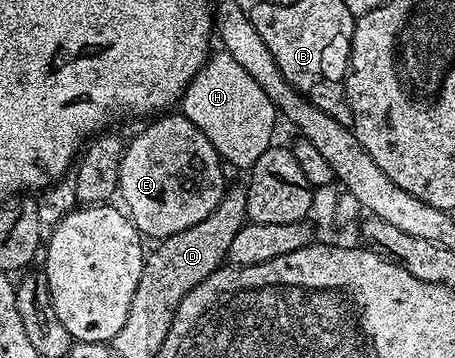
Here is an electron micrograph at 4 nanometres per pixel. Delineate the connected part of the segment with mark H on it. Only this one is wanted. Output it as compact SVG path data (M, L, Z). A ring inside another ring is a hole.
M224 52L214 53L209 61L191 80L191 84L181 95L180 113L185 115L215 148L222 163L251 168L263 152L271 149L273 129L279 123L279 115L267 92L247 76L244 68L239 68L236 60Z

